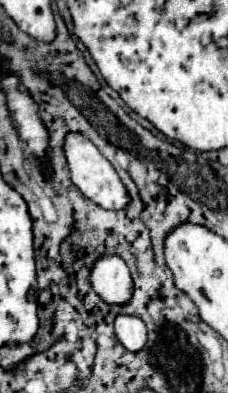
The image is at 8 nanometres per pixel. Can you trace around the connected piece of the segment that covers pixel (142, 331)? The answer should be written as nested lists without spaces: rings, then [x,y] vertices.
[[[116,315],[114,319],[114,331],[118,341],[128,351],[140,351],[146,343],[146,327],[144,321],[134,315]]]

